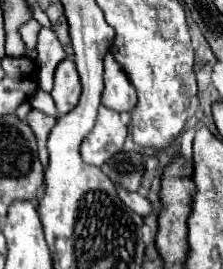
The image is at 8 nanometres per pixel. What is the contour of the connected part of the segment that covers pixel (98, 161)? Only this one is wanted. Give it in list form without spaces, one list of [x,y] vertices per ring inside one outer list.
[[[102,105],[94,129],[82,141],[82,159],[90,165],[100,167],[122,149],[126,135],[128,127],[122,123],[122,115]]]

